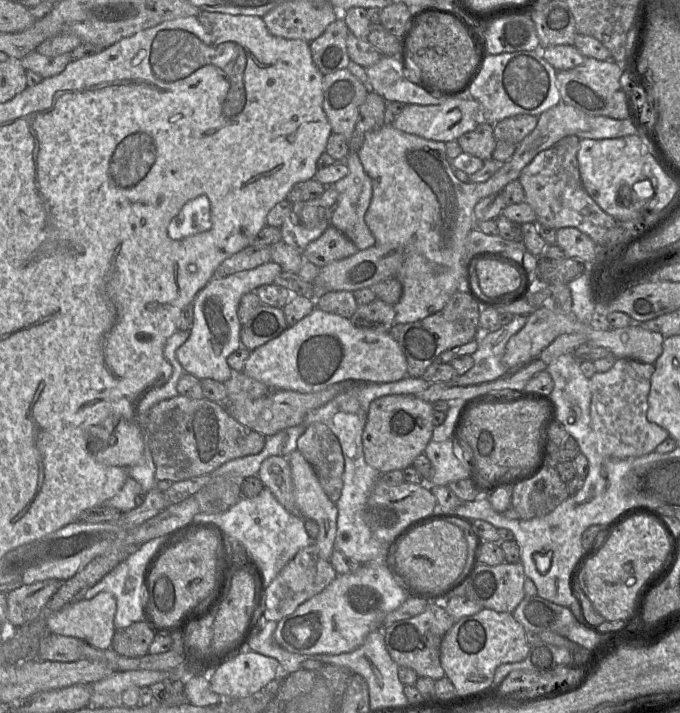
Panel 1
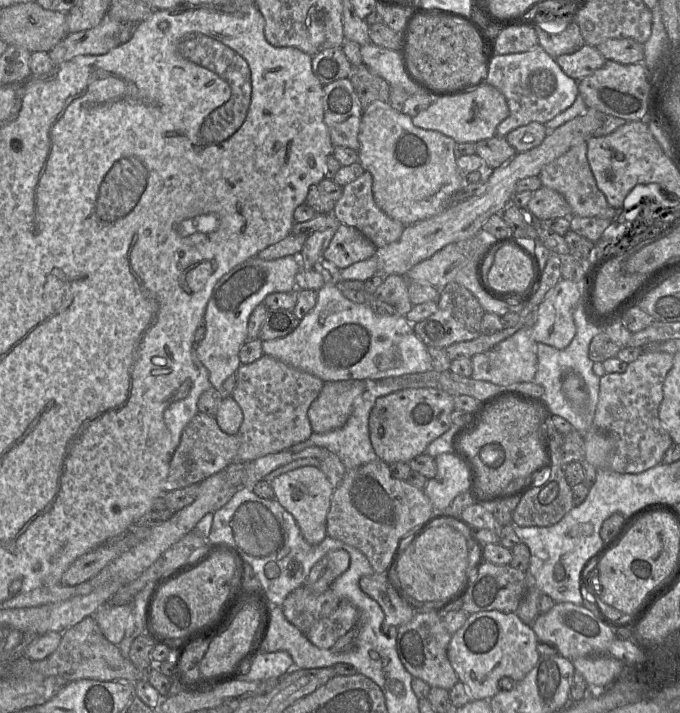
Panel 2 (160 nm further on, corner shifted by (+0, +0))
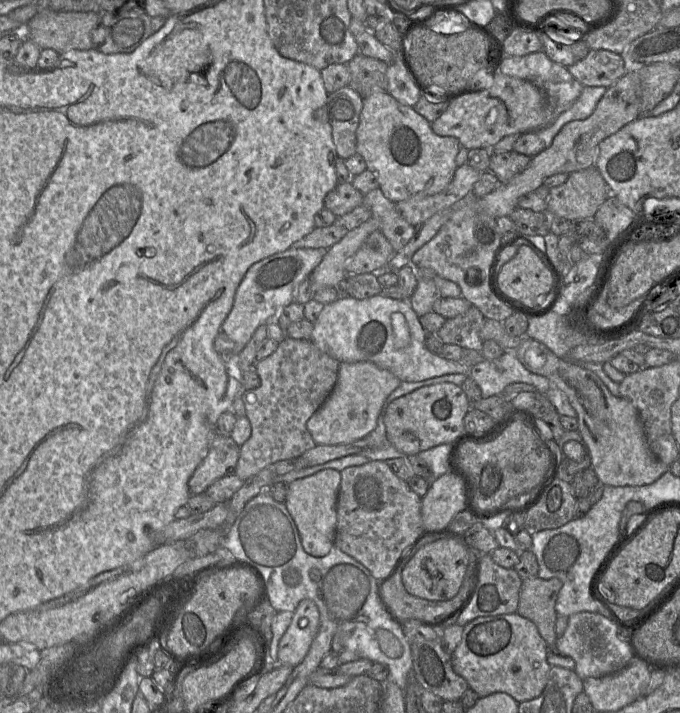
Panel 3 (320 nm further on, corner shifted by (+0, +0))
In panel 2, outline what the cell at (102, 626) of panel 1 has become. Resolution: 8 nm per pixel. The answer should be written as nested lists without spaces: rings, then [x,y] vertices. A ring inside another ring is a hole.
[[[106,603],[93,615],[105,638],[112,644],[118,645],[124,637],[126,622],[132,607]]]

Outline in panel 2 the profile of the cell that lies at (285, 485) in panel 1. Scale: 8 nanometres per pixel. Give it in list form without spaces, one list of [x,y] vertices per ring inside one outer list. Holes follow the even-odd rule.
[[[303,466],[277,476],[270,482],[275,499],[295,518],[304,539],[313,546],[320,544],[327,534],[327,515],[335,488],[318,467]]]

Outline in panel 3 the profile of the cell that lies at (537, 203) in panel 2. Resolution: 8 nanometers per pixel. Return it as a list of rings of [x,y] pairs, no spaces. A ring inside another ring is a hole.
[[[595,166],[575,171],[560,186],[549,188],[545,213],[571,222],[593,218],[598,208],[611,196],[611,189]]]

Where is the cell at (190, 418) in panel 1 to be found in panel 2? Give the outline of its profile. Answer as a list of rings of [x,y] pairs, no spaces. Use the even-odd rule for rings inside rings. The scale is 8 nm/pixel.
[[[199,412],[182,432],[180,443],[170,463],[164,492],[199,484],[222,471],[234,461],[239,448],[240,441],[237,435],[226,434],[220,429],[214,417]]]

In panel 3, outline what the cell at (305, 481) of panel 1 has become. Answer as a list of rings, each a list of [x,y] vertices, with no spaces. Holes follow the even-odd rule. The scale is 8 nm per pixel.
[[[303,599],[278,645],[279,664],[298,666],[307,655],[321,625],[320,612],[313,600]]]

